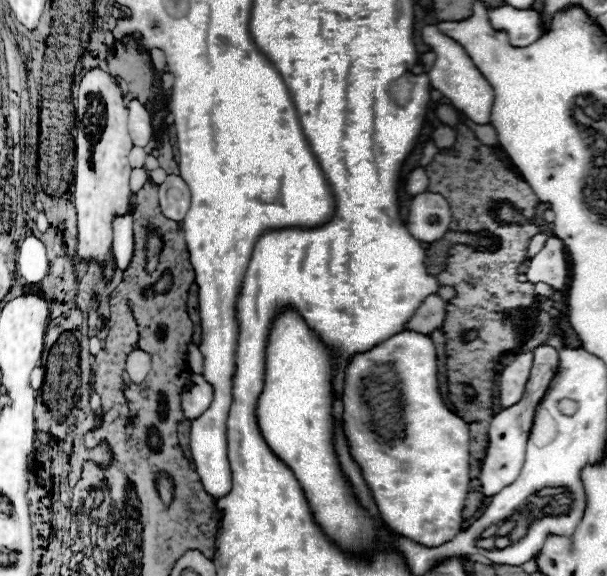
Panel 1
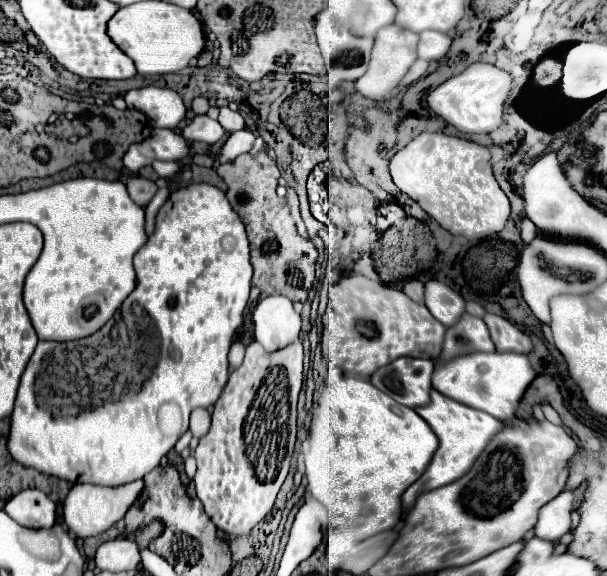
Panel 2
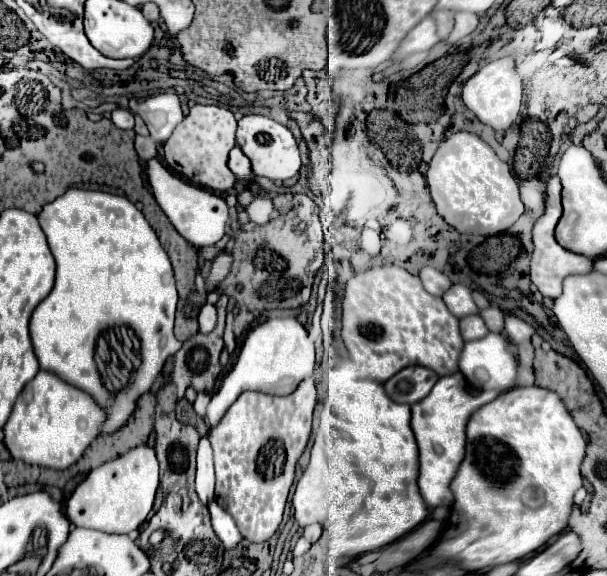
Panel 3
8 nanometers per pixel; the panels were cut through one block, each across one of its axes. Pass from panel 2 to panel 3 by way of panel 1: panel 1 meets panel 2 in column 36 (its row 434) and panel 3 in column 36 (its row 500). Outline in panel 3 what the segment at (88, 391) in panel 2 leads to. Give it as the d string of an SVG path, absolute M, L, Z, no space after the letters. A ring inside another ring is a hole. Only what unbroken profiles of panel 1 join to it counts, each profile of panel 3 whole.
M40 370L32 382L26 384L18 396L14 410L4 426L4 444L12 458L28 464L40 464L54 470L72 466L100 432L104 412L82 390L60 380L56 374Z

